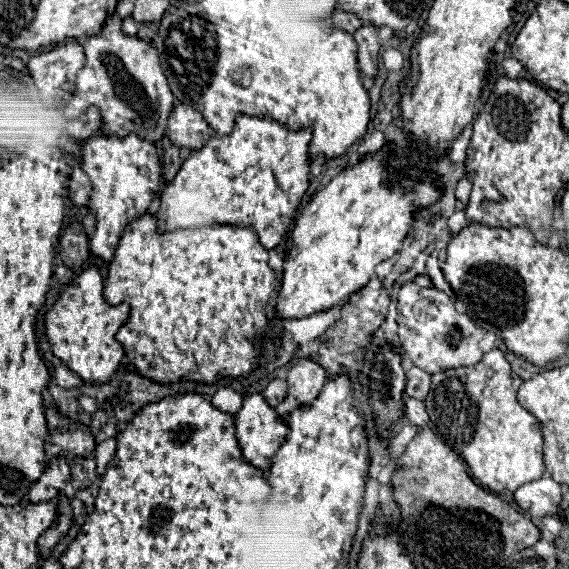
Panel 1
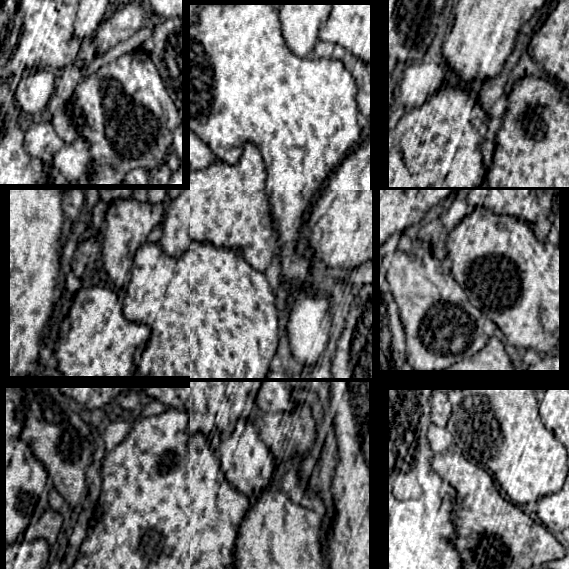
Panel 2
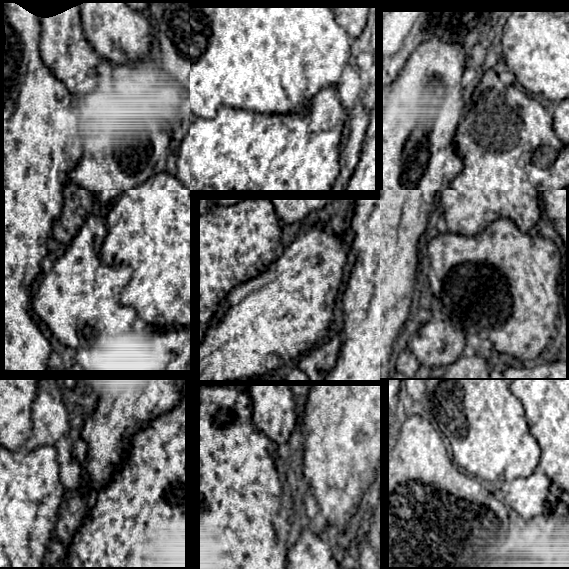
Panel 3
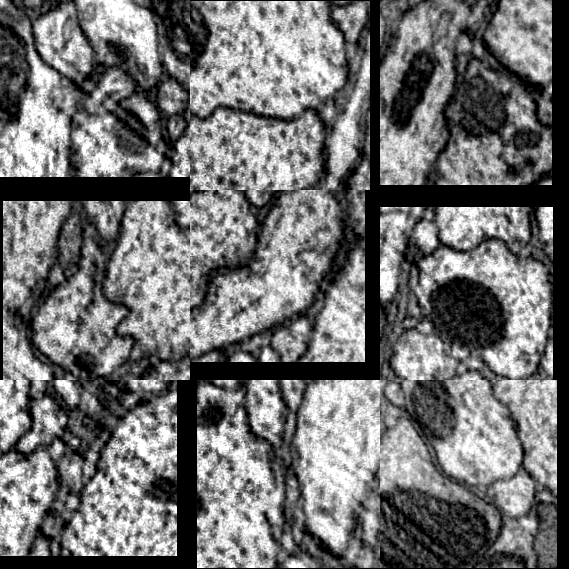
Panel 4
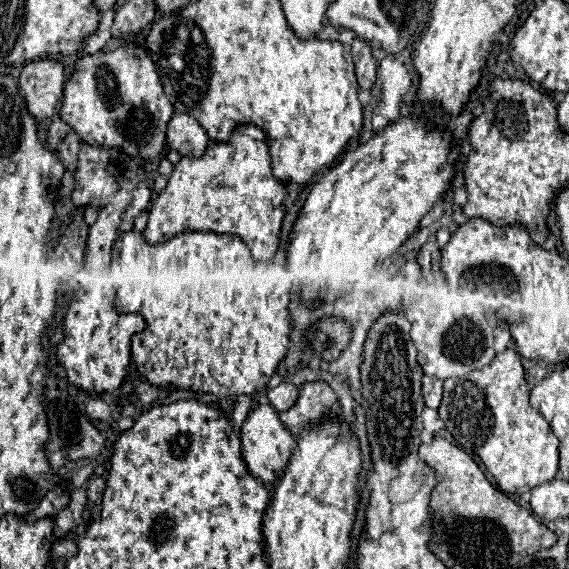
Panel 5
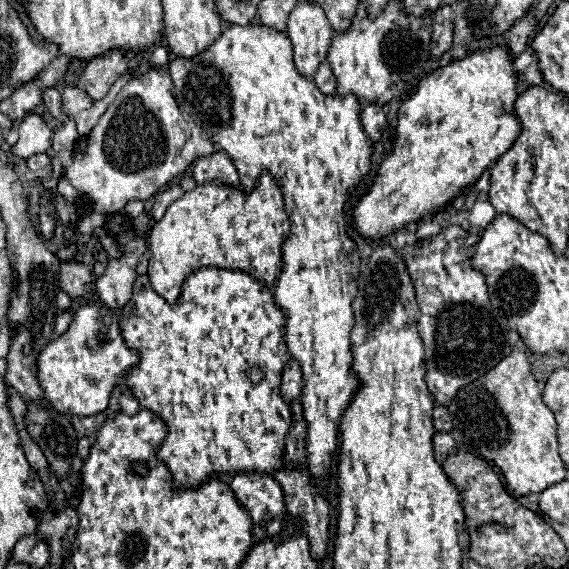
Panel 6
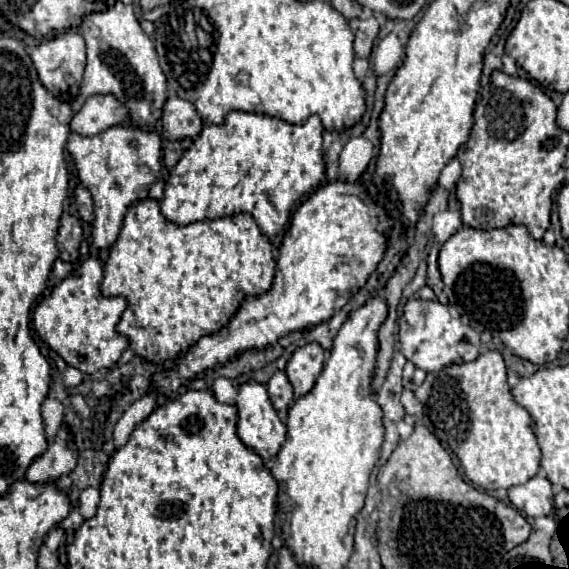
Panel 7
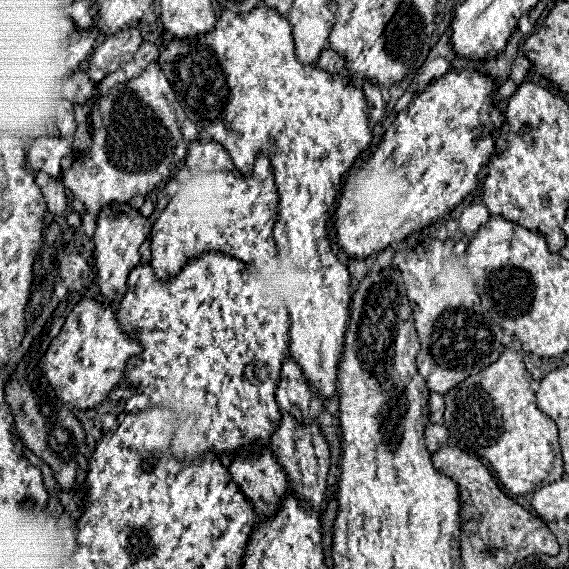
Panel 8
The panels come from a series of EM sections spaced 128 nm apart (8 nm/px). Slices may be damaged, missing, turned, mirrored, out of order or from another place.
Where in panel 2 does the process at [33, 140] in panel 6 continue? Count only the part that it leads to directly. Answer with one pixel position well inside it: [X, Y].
[34, 92]

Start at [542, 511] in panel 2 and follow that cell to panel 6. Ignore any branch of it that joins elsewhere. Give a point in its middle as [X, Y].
[567, 500]

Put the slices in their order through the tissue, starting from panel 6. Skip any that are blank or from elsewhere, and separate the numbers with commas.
6, 8, 2, 5, 1, 7, 4, 3

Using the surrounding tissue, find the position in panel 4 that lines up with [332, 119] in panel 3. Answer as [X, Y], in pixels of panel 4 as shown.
[327, 112]

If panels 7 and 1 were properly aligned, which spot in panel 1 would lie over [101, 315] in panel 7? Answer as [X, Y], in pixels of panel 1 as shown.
[101, 315]

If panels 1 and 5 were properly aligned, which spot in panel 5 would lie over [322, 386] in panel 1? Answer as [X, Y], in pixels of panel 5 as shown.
[330, 387]

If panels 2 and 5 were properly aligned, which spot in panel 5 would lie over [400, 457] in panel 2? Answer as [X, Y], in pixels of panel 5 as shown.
[398, 448]

